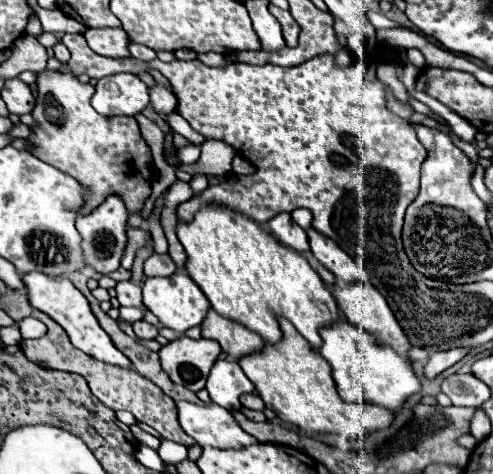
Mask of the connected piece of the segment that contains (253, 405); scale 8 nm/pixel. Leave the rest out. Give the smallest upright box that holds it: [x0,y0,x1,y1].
[240,394,264,410]

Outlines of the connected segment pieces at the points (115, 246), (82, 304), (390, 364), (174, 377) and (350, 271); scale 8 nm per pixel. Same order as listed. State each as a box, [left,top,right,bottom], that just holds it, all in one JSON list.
[[76,194,128,274],[22,272,134,368],[320,320,422,414],[158,336,220,392],[308,228,370,282]]

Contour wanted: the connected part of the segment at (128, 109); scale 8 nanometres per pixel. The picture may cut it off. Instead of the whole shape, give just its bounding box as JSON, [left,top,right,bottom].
[92,74,150,116]

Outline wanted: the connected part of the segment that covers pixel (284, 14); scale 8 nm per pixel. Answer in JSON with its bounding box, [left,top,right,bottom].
[268,6,300,46]

